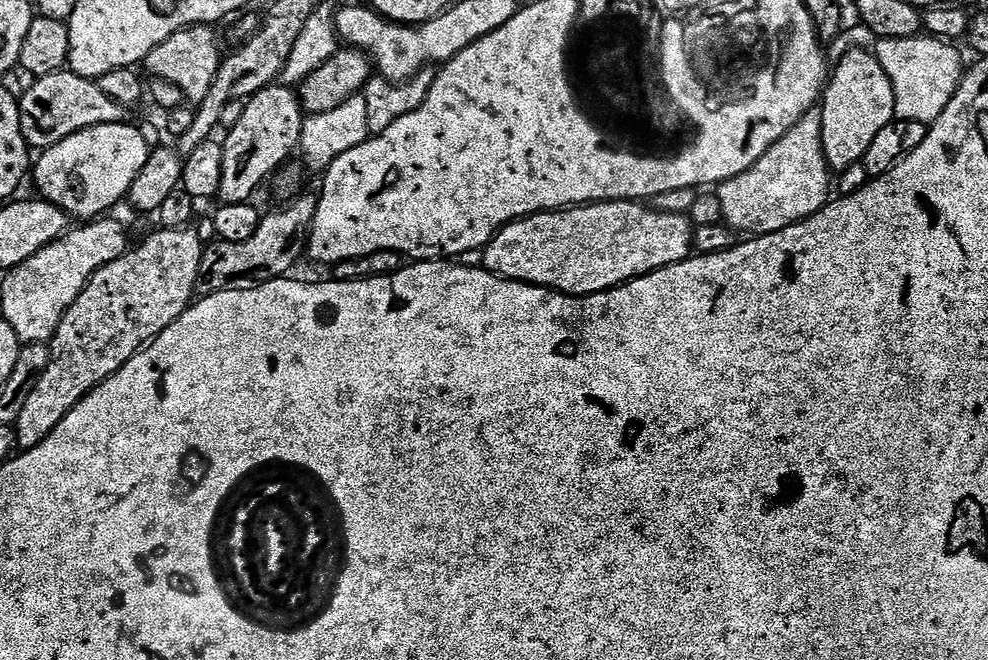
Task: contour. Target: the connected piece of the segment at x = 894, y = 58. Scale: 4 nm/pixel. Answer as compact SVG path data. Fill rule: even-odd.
M918 35L914 38L879 39L874 47L874 54L879 64L886 70L887 76L894 86L896 94L895 112L899 120L920 121L930 124L941 116L943 110L949 105L950 99L956 96L957 87L963 80L964 65L957 45L949 41L939 40L929 35Z

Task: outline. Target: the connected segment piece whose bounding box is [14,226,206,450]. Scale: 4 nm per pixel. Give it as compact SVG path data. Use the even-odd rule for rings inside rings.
M187 226L178 228L161 227L153 236L144 240L141 248L133 247L124 253L122 258L102 266L94 278L78 294L74 306L62 318L56 335L50 341L52 357L50 366L46 366L46 374L34 386L30 398L26 401L22 414L18 414L18 422L15 424L16 448L23 450L38 446L52 431L90 394L103 380L113 376L116 371L130 358L135 356L141 348L156 339L177 318L188 309L196 296L196 279L202 262L202 254L206 245L198 238L195 227Z

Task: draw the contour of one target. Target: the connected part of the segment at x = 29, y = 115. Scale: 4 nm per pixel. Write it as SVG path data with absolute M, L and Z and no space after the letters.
M61 70L33 79L31 83L24 96L22 92L19 97L22 134L29 149L52 148L58 142L70 138L70 134L78 134L99 124L122 124L129 119L129 109L114 102L114 98L102 94L95 79L79 72Z

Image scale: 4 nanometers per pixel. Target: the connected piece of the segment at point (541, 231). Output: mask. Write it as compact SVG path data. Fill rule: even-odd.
M605 200L599 204L573 206L555 212L539 212L537 216L525 216L522 220L512 221L505 228L501 228L492 237L491 242L483 248L482 257L484 256L484 261L482 261L482 264L487 271L493 272L495 276L503 276L505 280L519 280L521 284L537 284L540 288L551 288L553 292L563 292L565 296L589 296L590 294L598 294L628 284L640 276L657 272L666 266L674 266L678 262L688 259L694 252L692 247L693 231L694 225L688 216L659 212L657 208L635 200Z

